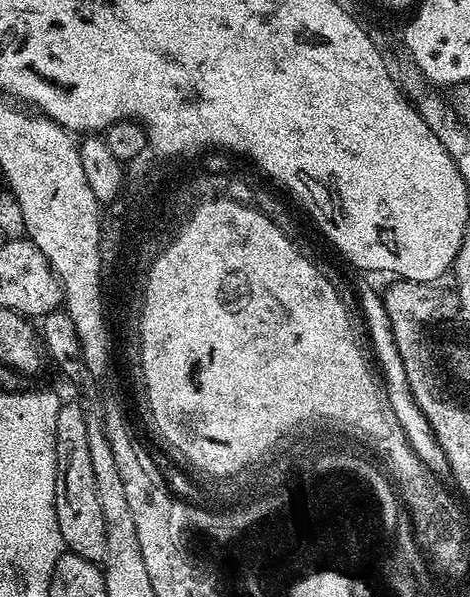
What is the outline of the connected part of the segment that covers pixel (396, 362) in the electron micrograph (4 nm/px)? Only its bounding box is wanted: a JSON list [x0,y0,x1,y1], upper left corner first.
[359,299,449,477]

